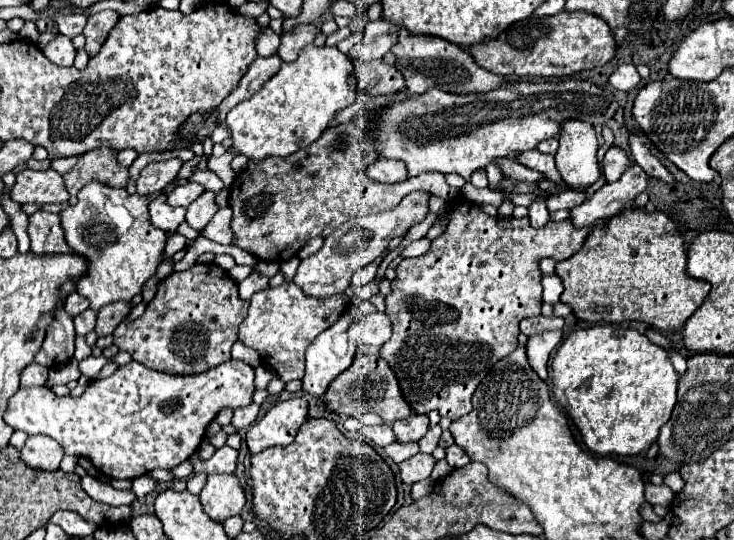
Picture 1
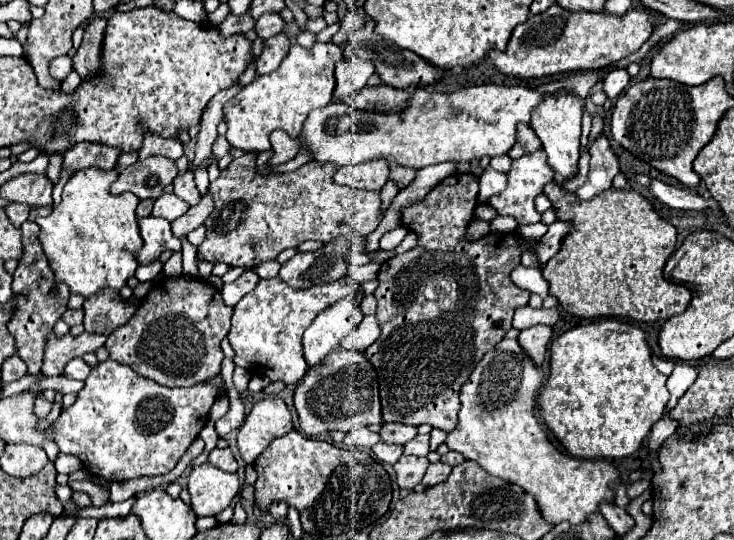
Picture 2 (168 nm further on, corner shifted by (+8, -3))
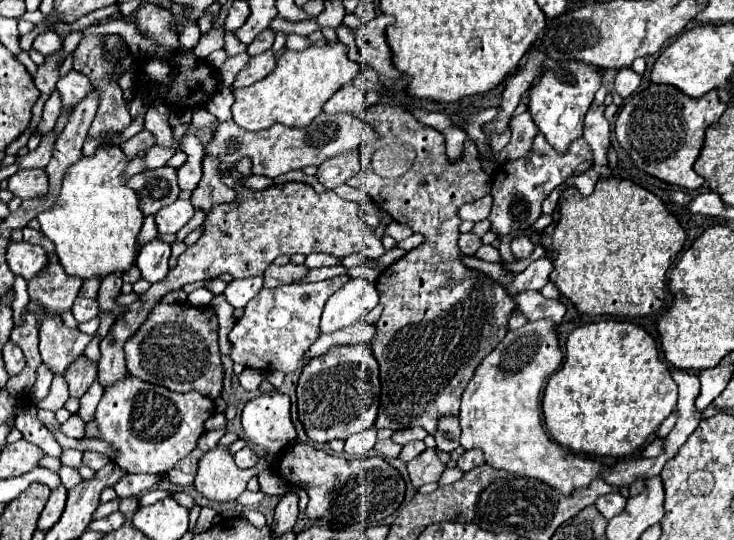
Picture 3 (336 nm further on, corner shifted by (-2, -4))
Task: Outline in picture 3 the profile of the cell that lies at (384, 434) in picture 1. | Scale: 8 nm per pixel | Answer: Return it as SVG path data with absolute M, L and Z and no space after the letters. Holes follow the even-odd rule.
M372 427L372 429L366 429L366 431L358 433L358 435L352 435L352 437L344 443L344 453L346 453L348 457L352 457L352 459L362 459L368 451L372 451L372 447L374 447L376 441L378 441L376 429L374 429L374 427Z

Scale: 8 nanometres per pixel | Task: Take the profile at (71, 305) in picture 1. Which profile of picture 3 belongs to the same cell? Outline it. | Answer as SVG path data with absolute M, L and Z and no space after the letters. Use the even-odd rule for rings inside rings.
M88 279L84 281L82 289L80 289L80 297L88 297L88 299L94 299L96 293L98 293L98 285L100 285L100 279Z

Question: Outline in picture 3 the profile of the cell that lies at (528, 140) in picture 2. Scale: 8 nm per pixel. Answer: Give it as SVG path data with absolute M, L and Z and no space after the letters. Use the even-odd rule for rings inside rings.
M522 113L522 115L514 115L510 119L510 141L508 145L500 151L496 163L504 163L504 161L514 161L516 157L524 157L524 153L528 153L530 145L532 145L532 137L538 133L538 127L534 125L530 113Z

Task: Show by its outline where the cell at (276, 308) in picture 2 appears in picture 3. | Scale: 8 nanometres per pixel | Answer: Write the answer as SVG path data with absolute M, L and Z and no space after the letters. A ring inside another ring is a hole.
M348 275L332 277L318 283L300 283L300 285L280 285L276 289L262 289L246 307L244 315L236 321L234 329L228 333L230 341L230 359L244 367L260 371L296 371L302 369L308 359L304 353L320 335L320 315L324 303Z

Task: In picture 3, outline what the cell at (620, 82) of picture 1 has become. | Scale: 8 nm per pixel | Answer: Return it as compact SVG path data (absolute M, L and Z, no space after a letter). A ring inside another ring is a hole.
M620 69L618 77L616 77L616 83L614 83L620 97L624 97L624 99L630 97L638 89L638 85L640 85L640 75L638 73L634 73L632 69Z

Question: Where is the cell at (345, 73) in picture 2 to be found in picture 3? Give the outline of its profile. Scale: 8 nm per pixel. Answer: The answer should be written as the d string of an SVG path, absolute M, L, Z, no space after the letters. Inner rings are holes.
M348 83L344 89L340 89L340 93L336 93L334 97L330 97L324 107L324 113L334 115L334 113L354 113L354 115L362 115L364 111L364 91L358 89L354 83Z

